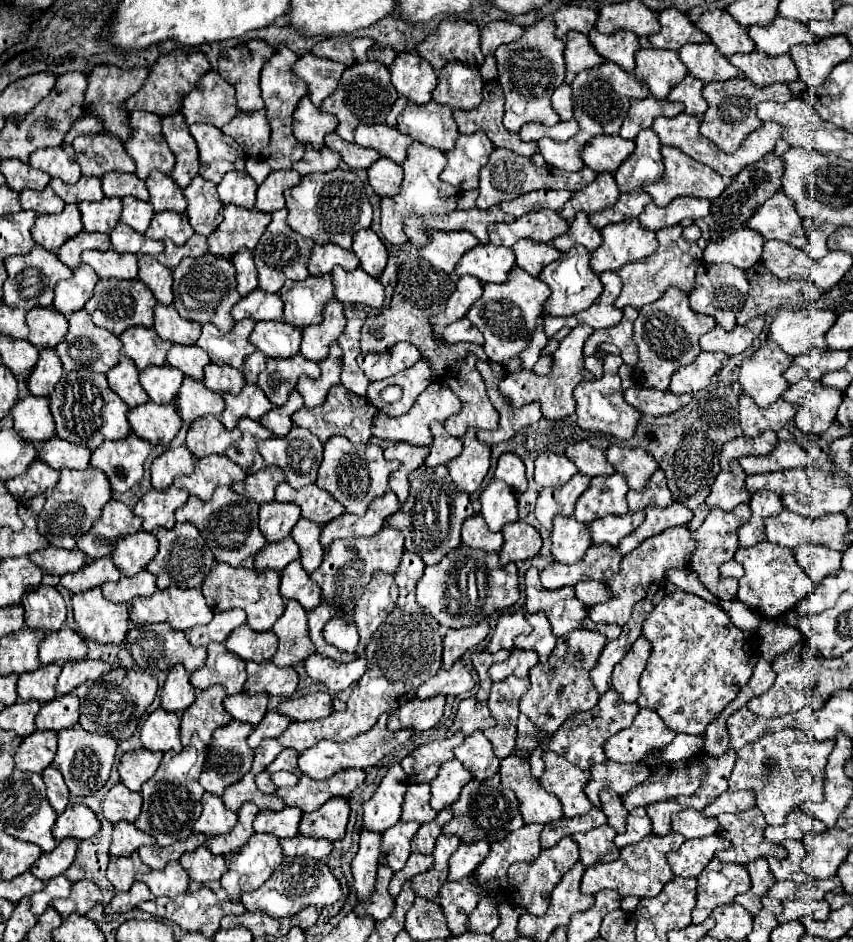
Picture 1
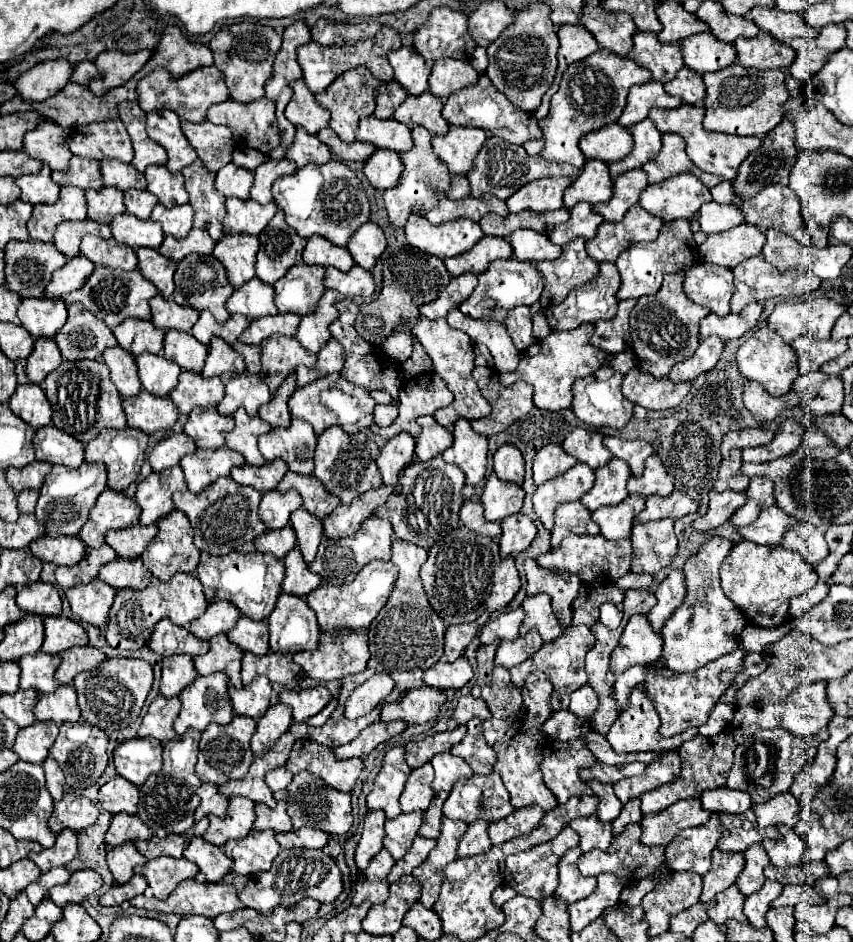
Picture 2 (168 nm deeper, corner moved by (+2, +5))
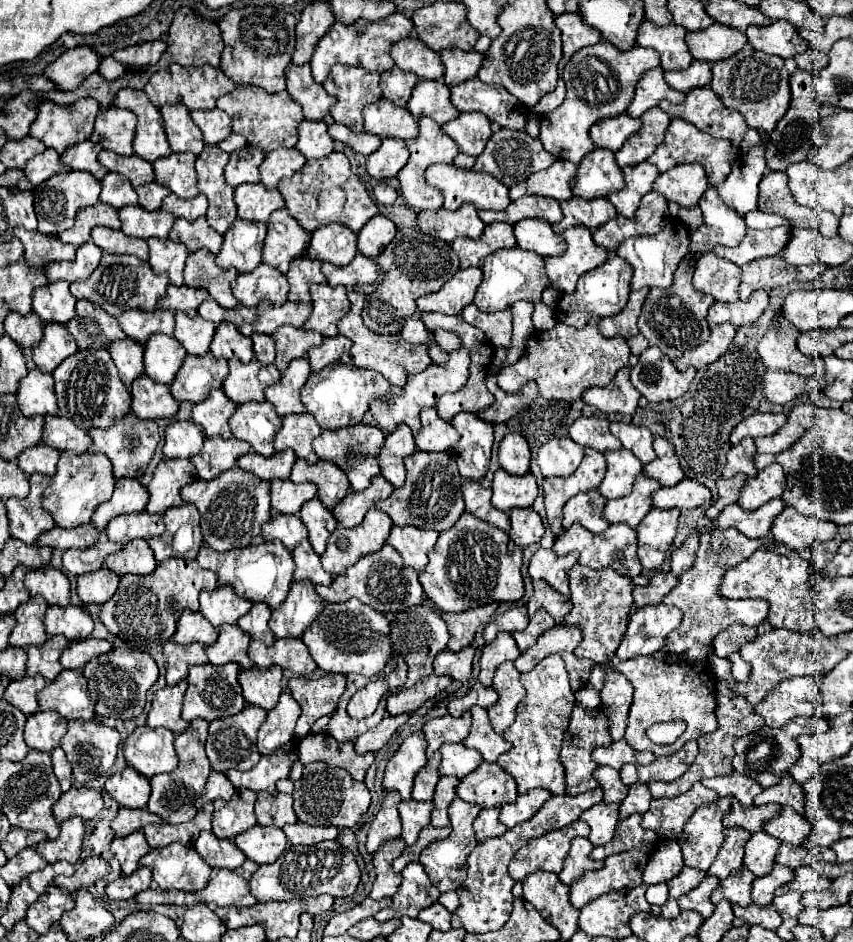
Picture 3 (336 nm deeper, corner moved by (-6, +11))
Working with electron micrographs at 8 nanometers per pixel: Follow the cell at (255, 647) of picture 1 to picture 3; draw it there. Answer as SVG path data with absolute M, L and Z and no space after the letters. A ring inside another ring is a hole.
M253 604L253 608L245 616L241 616L241 620L237 620L237 626L251 638L261 640L265 646L269 646L275 642L275 636L267 626L269 618L271 618L271 608L267 604Z

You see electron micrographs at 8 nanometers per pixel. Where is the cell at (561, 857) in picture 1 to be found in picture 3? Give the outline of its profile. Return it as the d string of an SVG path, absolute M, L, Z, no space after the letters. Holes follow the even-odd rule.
M575 820L565 828L551 830L539 838L529 840L523 848L519 848L513 854L509 862L511 878L523 880L527 874L537 872L537 870L559 874L563 868L563 860L569 852L571 840L575 836L589 836L589 826L581 820Z

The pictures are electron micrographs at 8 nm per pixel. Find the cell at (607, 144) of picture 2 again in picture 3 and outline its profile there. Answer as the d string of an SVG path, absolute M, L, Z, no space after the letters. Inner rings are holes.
M619 114L613 118L605 118L591 126L591 138L597 148L607 148L617 152L623 142L641 128L641 118L631 118L627 114Z

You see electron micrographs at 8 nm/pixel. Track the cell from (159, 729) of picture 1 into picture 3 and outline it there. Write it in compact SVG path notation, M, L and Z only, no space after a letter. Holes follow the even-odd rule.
M183 680L177 686L165 686L153 694L151 710L147 714L147 724L151 728L163 726L173 730L175 734L183 732L189 724L181 718L181 706L183 706L183 696L187 690L187 682Z

